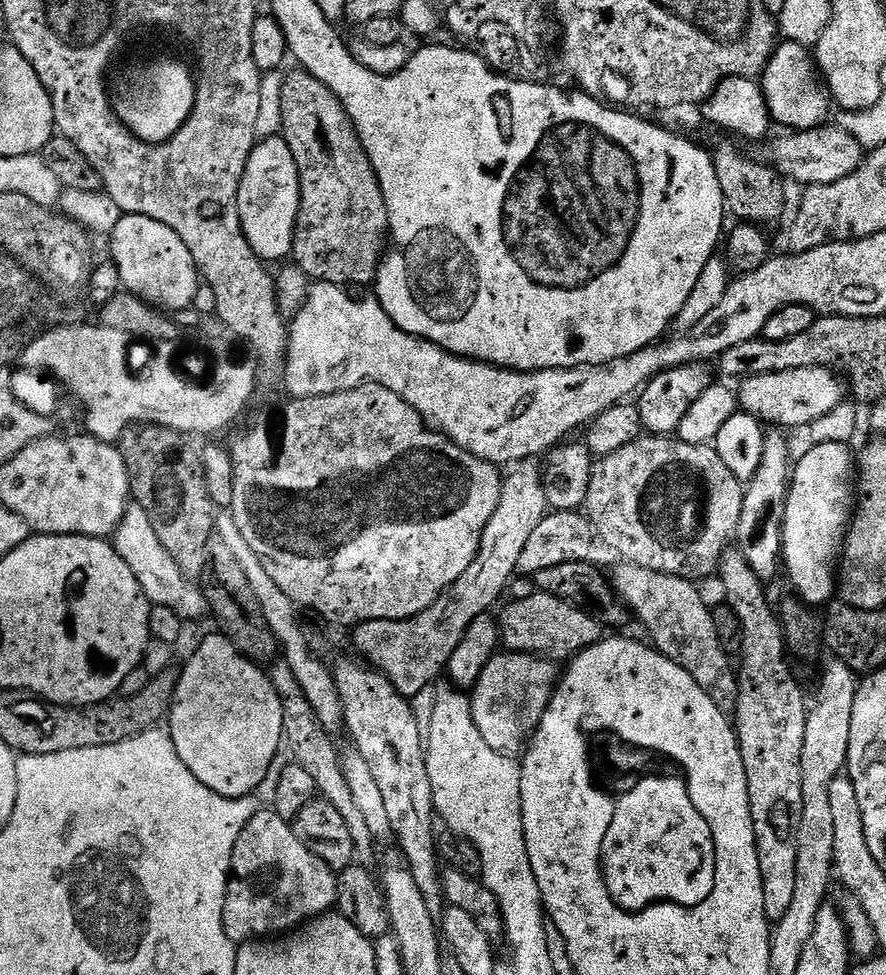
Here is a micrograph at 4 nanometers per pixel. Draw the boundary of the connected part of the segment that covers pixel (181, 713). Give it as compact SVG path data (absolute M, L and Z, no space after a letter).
M222 632L208 635L181 669L168 715L168 733L179 758L204 786L222 797L236 799L255 793L284 742L281 698L267 671L236 648Z

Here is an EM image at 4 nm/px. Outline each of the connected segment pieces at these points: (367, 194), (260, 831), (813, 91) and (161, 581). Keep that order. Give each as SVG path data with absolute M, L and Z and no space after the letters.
M295 71L287 73L282 80L280 126L280 132L290 146L290 154L294 154L300 179L300 209L292 243L294 262L302 266L302 270L306 270L306 274L316 282L341 286L371 285L390 240L382 186L342 102L325 84L318 82L314 74Z
M273 810L257 811L250 822L238 834L238 842L234 842L232 870L228 877L226 902L222 910L224 929L233 944L239 946L257 938L272 938L277 934L287 934L299 929L317 916L325 915L337 903L337 873L334 869L306 850L296 836L291 823L284 821Z
M784 42L777 47L762 73L764 97L768 110L777 125L785 124L788 130L819 128L825 123L830 105L830 93L822 83L813 53L805 45Z
M139 506L129 507L128 513L122 518L122 522L116 527L114 533L114 547L120 557L134 570L140 584L144 588L144 595L153 605L161 604L169 607L184 622L200 620L210 612L210 605L203 587L193 582L186 575L179 562L172 557L170 550L158 538L154 530L154 522L145 508Z

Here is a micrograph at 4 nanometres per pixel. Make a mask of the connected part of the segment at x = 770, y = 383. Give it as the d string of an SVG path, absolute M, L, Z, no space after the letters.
M830 368L782 370L781 373L749 376L747 379L739 381L738 400L742 405L743 411L747 412L750 416L759 418L761 421L767 422L769 420L772 423L769 425L779 426L784 430L789 430L788 428L807 429L815 420L822 418L822 414L830 414L830 410L834 410L834 406L845 403L846 384L843 379L842 381L839 379L841 377Z

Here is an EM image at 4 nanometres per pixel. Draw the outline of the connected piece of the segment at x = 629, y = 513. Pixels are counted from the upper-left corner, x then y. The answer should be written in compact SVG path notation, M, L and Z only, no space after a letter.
M644 434L639 440L630 442L630 446L622 446L622 450L614 450L614 454L601 456L595 461L590 480L590 494L586 494L584 508L588 519L592 521L592 527L596 529L597 537L603 543L605 540L620 555L617 557L621 561L648 567L650 570L664 572L666 575L680 576L691 582L699 582L698 580L704 580L719 570L724 551L737 539L742 522L744 489L745 485L738 478L734 478L734 473L726 466L726 462L722 462L722 458L718 456L712 444L691 444L672 436Z

